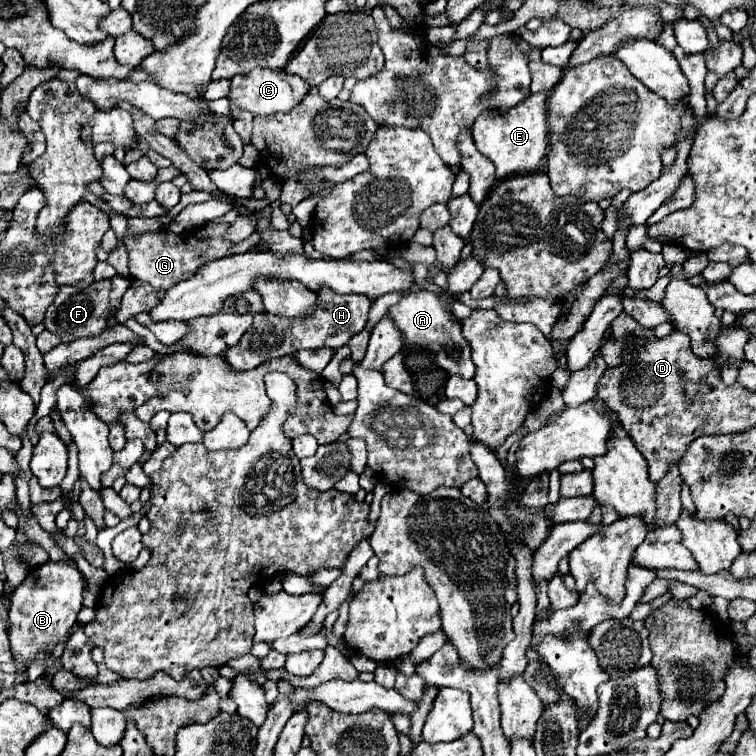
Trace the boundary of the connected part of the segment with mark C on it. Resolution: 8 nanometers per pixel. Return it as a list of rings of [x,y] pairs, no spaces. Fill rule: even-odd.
[[[252,70],[248,76],[234,76],[230,80],[228,98],[234,100],[242,110],[252,114],[276,114],[292,110],[308,94],[308,82],[298,76],[286,76],[280,70]]]

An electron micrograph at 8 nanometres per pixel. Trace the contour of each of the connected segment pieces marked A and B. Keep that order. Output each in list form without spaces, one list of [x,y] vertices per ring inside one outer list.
[[[416,290],[416,292],[404,292],[398,304],[390,306],[388,316],[392,318],[394,326],[402,332],[408,344],[414,344],[418,348],[426,348],[436,356],[436,362],[442,370],[448,374],[458,374],[466,380],[474,376],[474,364],[470,358],[470,346],[466,338],[462,336],[462,326],[458,320],[452,318],[452,314],[442,306],[440,298],[434,292],[428,290]]]
[[[70,556],[62,558],[60,562],[48,560],[46,564],[28,572],[26,580],[14,590],[10,598],[10,644],[18,668],[28,668],[40,648],[46,650],[46,668],[52,666],[52,648],[66,640],[66,634],[76,622],[76,614],[82,608],[84,588],[84,578]]]

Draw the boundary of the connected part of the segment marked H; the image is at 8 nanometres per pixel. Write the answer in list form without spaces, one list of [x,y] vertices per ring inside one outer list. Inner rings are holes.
[[[318,290],[318,312],[314,312],[310,318],[278,318],[274,314],[254,314],[254,324],[246,334],[242,336],[242,342],[230,350],[224,358],[236,368],[236,370],[252,370],[260,366],[262,362],[268,362],[270,358],[280,358],[286,354],[294,354],[298,350],[316,350],[322,346],[340,348],[348,344],[348,340],[362,332],[368,320],[370,300],[364,294],[334,294],[332,290]]]

